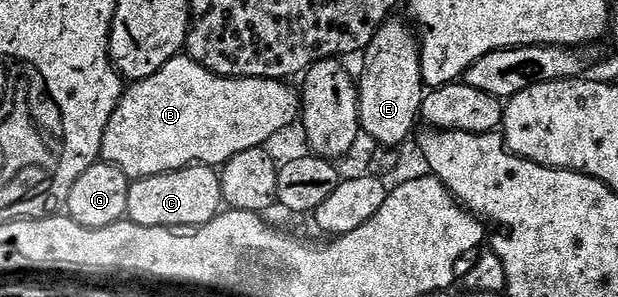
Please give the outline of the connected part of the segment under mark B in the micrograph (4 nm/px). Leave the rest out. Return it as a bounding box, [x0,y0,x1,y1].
[102,54,301,181]

